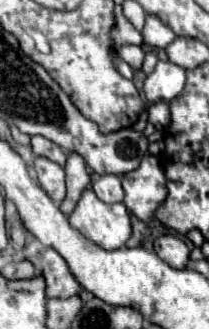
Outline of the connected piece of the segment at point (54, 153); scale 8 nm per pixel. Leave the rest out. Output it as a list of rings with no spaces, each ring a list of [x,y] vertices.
[[[37,135],[37,137],[31,137],[31,147],[33,147],[33,153],[35,153],[35,155],[47,157],[47,159],[59,163],[59,165],[63,165],[65,159],[67,159],[65,151],[63,151],[59,145],[55,145],[53,141],[45,139],[45,137],[39,137],[39,135]]]

